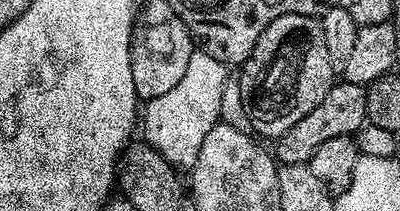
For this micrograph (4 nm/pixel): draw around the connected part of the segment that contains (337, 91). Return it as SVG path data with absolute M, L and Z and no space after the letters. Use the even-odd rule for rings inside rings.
M337 81L330 88L330 92L326 92L326 96L322 96L322 101L316 107L310 108L310 112L306 112L306 116L302 116L302 120L298 120L298 124L294 124L294 128L290 128L275 139L274 157L280 166L307 164L314 156L314 152L318 152L320 145L326 144L326 140L334 140L334 136L351 138L364 125L366 125L365 87L353 82Z

